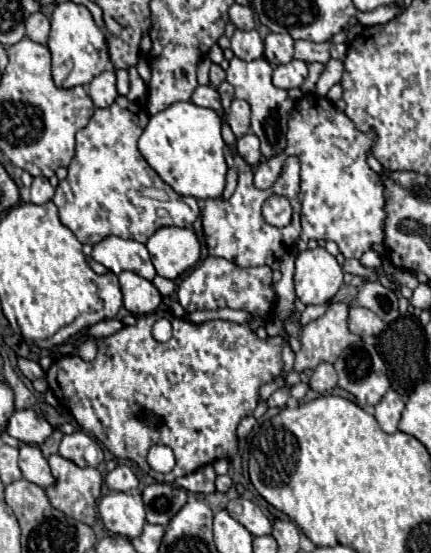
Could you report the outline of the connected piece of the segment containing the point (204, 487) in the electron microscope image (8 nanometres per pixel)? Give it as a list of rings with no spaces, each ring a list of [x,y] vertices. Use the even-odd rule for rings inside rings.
[[[203,465],[203,469],[197,469],[191,475],[177,478],[174,482],[176,486],[185,487],[191,493],[215,493],[215,469],[211,465]]]

